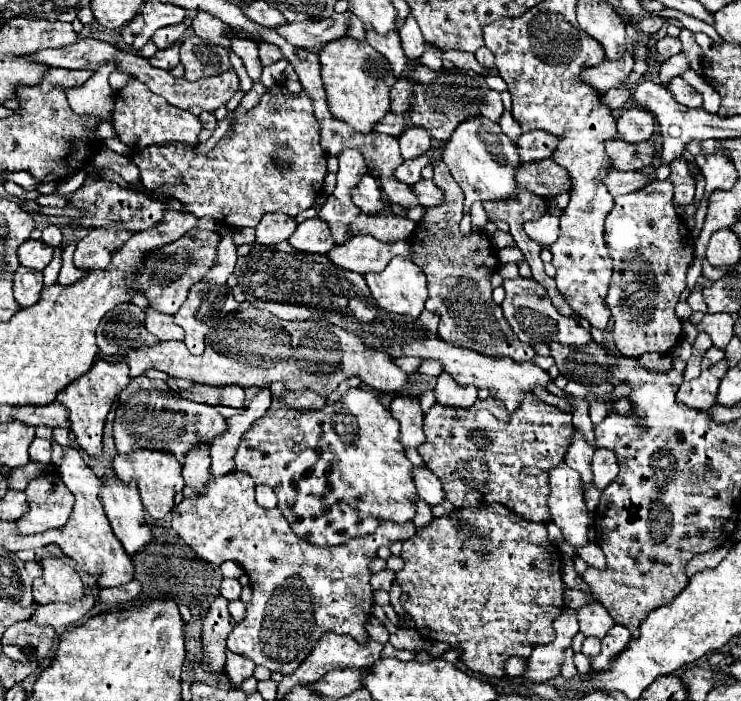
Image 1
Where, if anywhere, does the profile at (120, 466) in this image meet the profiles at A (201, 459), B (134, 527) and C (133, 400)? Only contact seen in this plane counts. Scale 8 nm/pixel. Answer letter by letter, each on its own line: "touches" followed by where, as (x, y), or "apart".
A: touches (182, 475)
B: touches (129, 481)
C: touches (153, 449)

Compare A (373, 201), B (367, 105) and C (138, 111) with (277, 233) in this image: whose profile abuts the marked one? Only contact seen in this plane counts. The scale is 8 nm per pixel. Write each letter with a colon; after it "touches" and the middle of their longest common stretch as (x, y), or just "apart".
A: apart
B: apart
C: apart

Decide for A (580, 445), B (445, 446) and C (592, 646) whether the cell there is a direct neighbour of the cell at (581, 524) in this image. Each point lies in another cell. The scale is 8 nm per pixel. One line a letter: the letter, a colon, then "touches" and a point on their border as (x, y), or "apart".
A: touches (576, 471)
B: touches (548, 490)
C: apart

